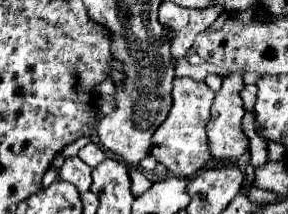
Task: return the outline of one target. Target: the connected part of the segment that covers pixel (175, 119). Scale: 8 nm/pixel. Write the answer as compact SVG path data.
M187 76L173 80L173 108L151 138L151 156L157 162L165 164L173 176L193 178L209 164L205 126L211 118L209 108L213 104L213 98L215 92L205 82L197 82Z

